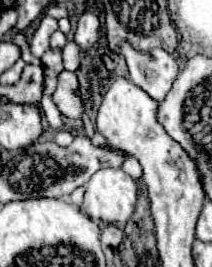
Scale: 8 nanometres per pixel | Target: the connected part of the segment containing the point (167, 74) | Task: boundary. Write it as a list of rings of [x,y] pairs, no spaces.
[[[124,44],[122,54],[128,62],[130,80],[156,102],[164,100],[178,76],[176,60],[162,48],[141,52],[130,48],[128,44]]]

